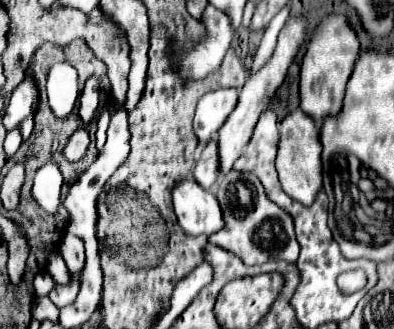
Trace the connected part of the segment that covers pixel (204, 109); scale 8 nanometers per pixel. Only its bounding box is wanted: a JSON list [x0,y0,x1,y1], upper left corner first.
[193,88,239,148]

